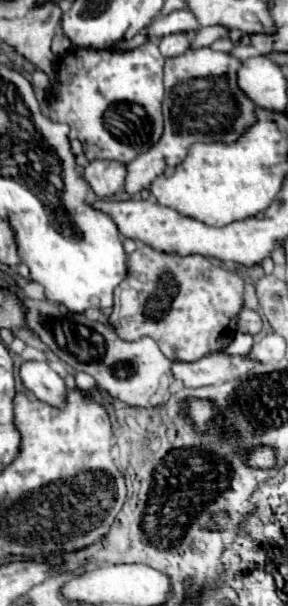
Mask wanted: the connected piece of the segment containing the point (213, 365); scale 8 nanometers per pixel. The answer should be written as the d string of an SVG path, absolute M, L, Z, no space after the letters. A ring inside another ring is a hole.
M224 352L208 354L196 362L172 362L174 378L182 380L186 388L200 388L220 382L222 378L240 376L256 366L254 360L246 356L226 356Z

